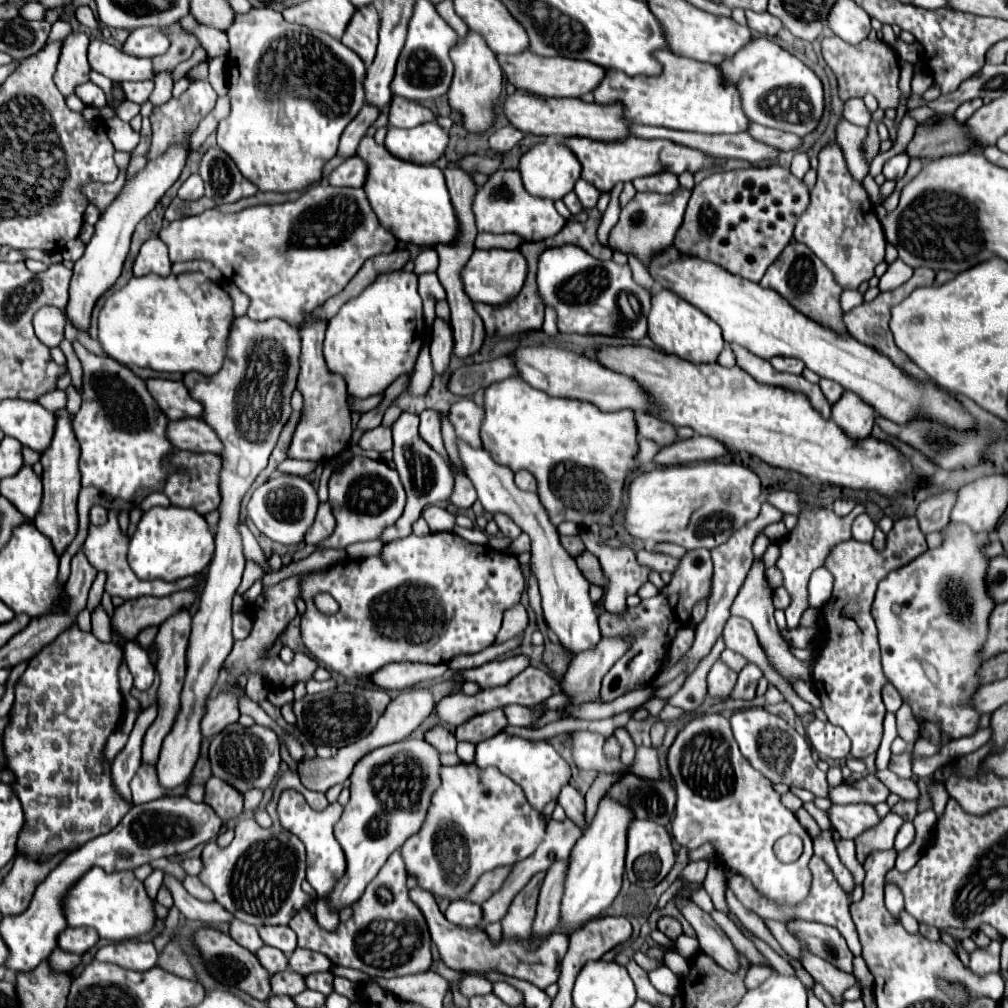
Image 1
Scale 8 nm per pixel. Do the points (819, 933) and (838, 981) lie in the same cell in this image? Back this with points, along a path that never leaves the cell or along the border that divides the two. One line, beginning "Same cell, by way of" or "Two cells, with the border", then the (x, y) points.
Two cells, with the border (801, 942), (808, 946), (811, 953), (815, 953), (816, 956), (831, 962), (836, 968), (844, 972), (852, 973)

